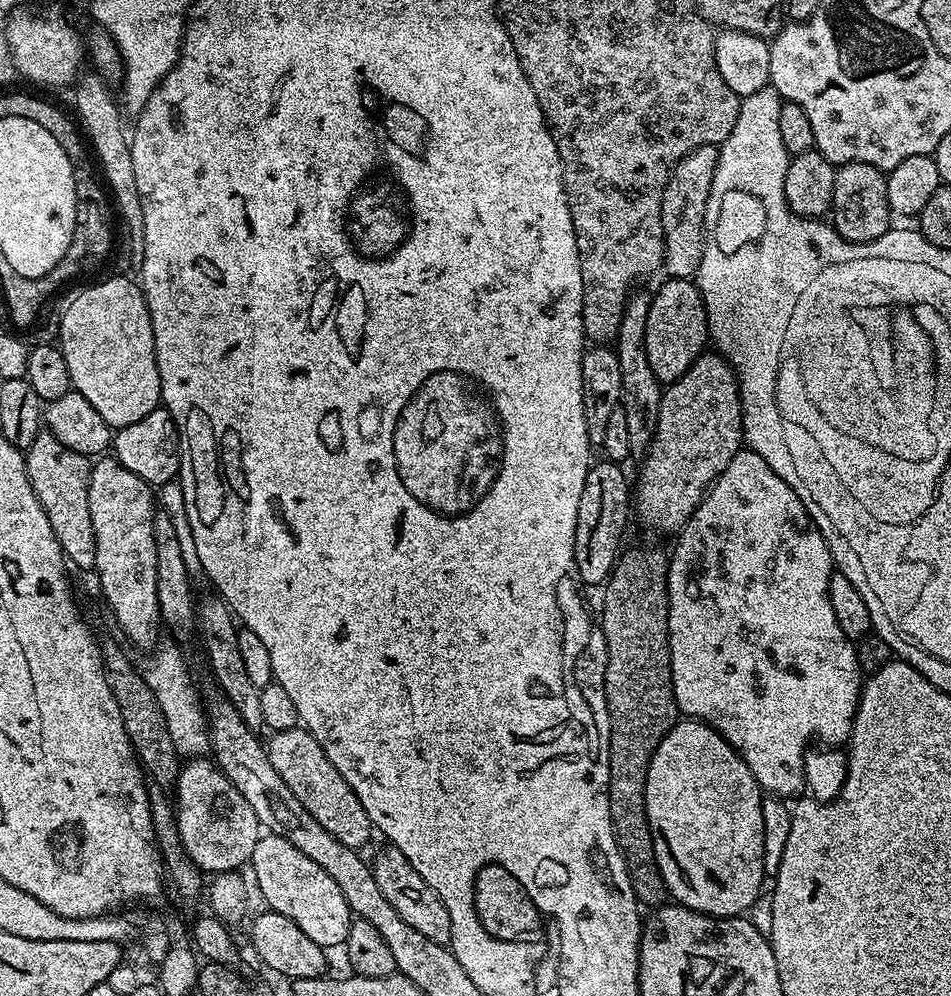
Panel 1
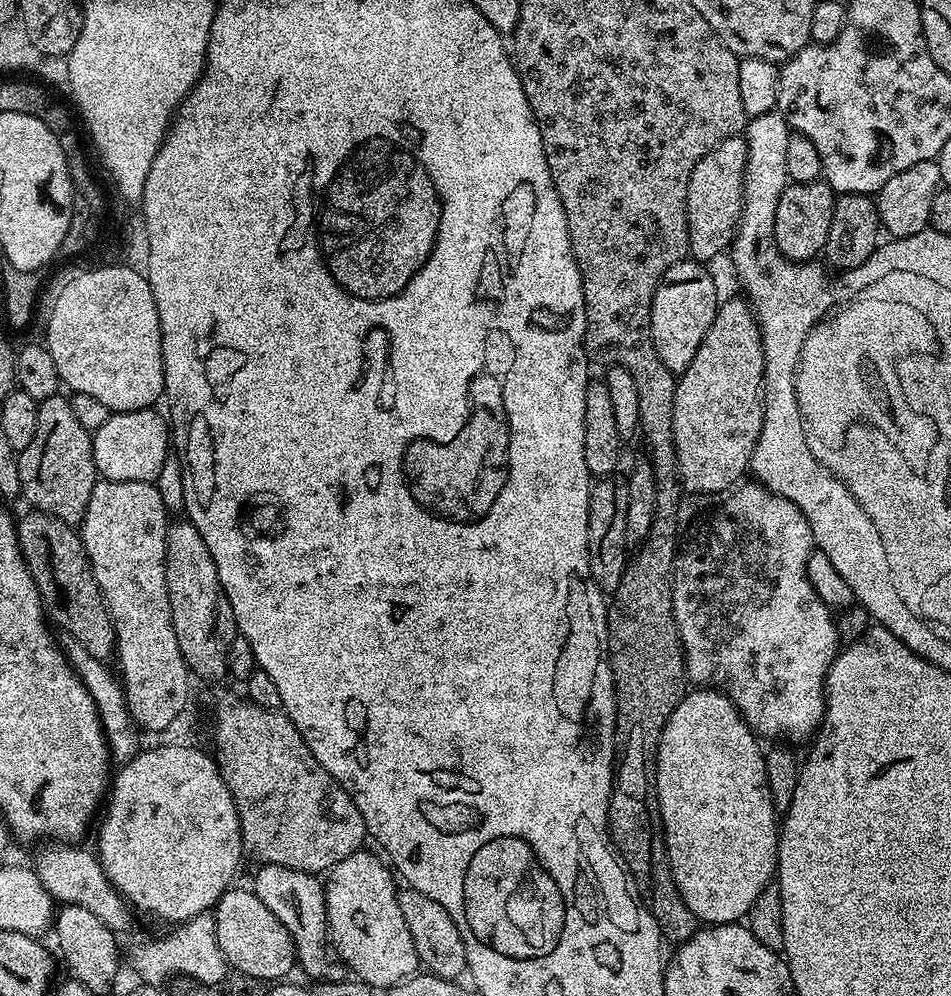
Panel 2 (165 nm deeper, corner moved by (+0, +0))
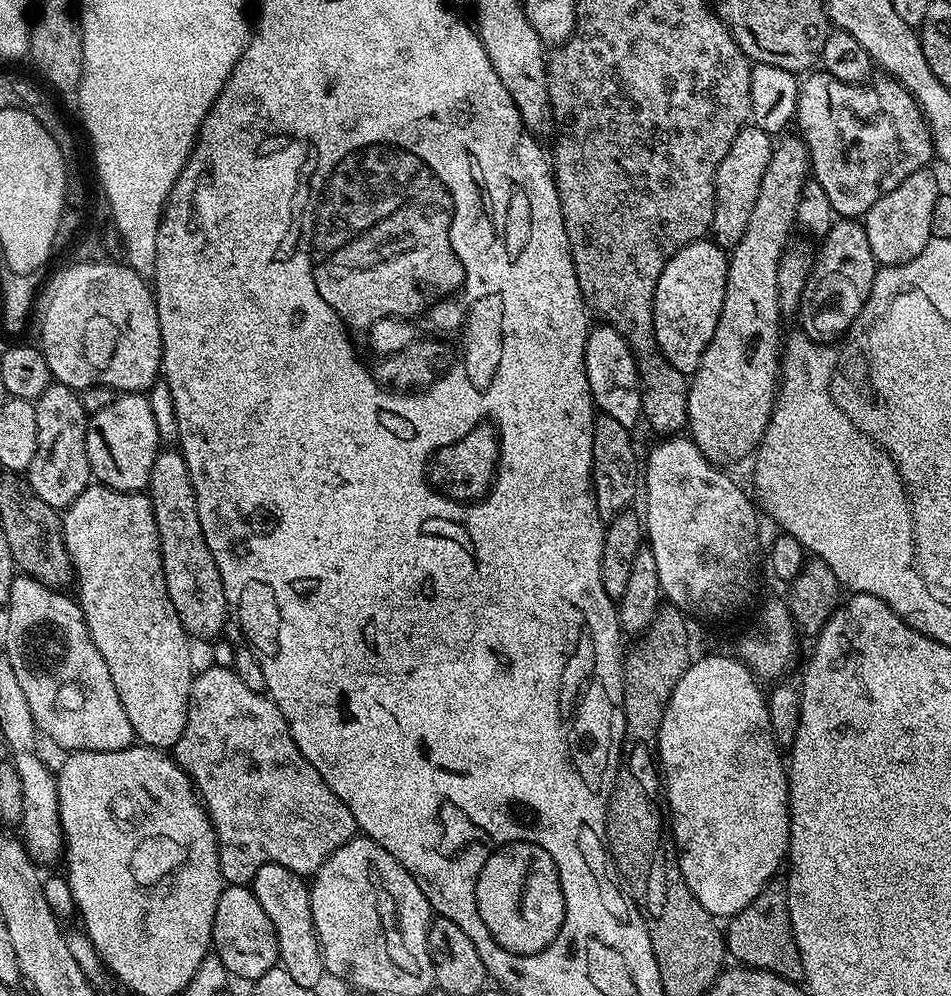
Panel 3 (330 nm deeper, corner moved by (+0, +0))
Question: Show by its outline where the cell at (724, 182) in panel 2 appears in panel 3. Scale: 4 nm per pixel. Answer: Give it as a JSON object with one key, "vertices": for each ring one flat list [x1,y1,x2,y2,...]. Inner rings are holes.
{"vertices":[[745,126,740,129,730,150,726,150,726,158,722,158,718,166,716,205,710,236,725,250,730,250,742,234,746,234,746,222,750,222,754,202,758,202,758,186,762,186,762,174,766,174,766,166,770,166,773,147,774,140,769,133,755,126]]}

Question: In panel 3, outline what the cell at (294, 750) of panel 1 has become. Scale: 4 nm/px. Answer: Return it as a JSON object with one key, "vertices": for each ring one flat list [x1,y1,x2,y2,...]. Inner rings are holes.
{"vertices":[[208,666,205,672,197,671,193,675,192,689,188,699,186,726,182,738,176,743,174,759,184,769,188,779,192,782,193,788,196,789,200,803,208,811,212,828,216,832,218,862,220,863,220,873,225,885,251,885,255,881,258,870,267,864,286,866,288,872,295,872,297,877,300,878,311,877,324,865,326,858,330,858,330,854,334,854,334,850,338,850,346,841,357,835,358,829,354,822,354,814,350,814,350,810,336,797,334,790,330,790,330,786,326,786,322,774,318,774,318,770,314,770,314,766,310,766,310,762,304,757,302,750,298,750,298,746,290,734,290,726,284,715,278,710,276,703,272,701,272,697,264,692,250,690,250,686,246,686,246,682,242,682,242,678,238,678,238,674,231,668]]}

